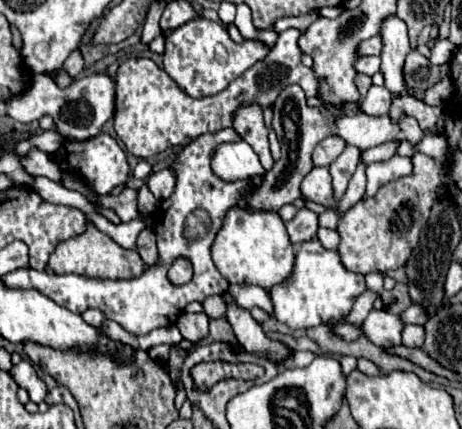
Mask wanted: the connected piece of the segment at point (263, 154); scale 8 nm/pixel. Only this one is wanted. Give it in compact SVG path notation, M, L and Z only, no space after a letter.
M257 105L241 107L241 111L237 111L237 115L235 115L233 129L243 137L243 141L247 141L253 147L253 151L261 159L261 165L269 171L269 167L273 167L273 157L269 151L267 127L263 123L261 107L257 107Z

